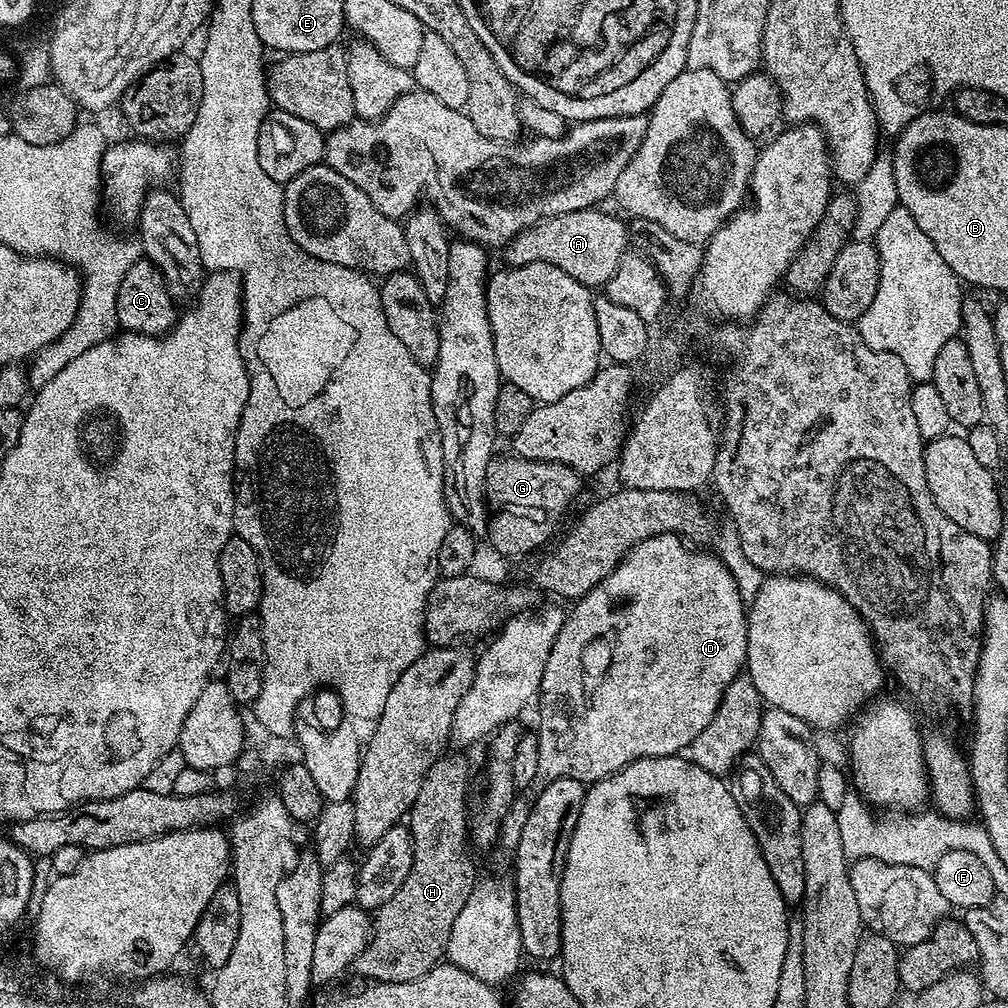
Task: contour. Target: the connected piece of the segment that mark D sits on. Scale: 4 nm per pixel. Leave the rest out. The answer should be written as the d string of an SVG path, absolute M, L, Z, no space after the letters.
M674 532L646 538L594 590L571 605L546 660L538 693L540 776L574 778L591 786L644 756L683 753L710 724L723 692L745 671L748 618L738 582L724 561L696 548Z

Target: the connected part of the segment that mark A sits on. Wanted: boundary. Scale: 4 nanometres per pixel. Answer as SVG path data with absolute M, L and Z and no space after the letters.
M599 207L574 210L570 214L558 214L549 220L538 222L504 245L502 255L511 267L526 266L530 262L550 262L578 282L596 290L607 285L608 279L618 270L618 262L629 251L630 228L616 216L600 212Z

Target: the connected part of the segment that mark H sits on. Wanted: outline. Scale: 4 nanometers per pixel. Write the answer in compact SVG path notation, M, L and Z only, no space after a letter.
M446 752L436 760L427 771L422 787L414 798L413 806L406 816L408 829L412 832L414 842L414 866L410 866L410 874L406 874L406 882L398 886L398 894L390 898L381 908L375 909L372 923L372 935L368 945L358 954L354 972L368 982L414 982L414 978L422 978L431 968L445 959L447 943L454 920L466 905L467 898L475 890L478 883L476 864L468 853L470 849L470 812L464 805L468 792L470 766L465 753Z

